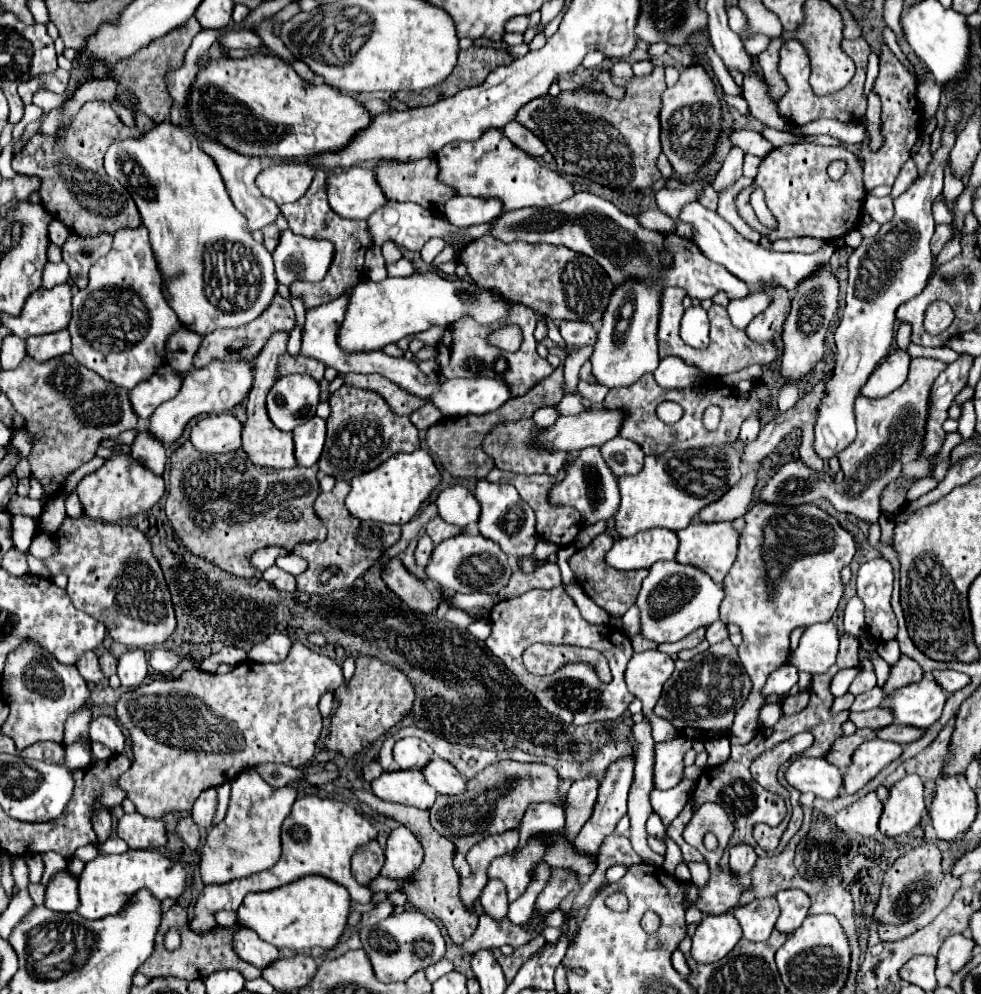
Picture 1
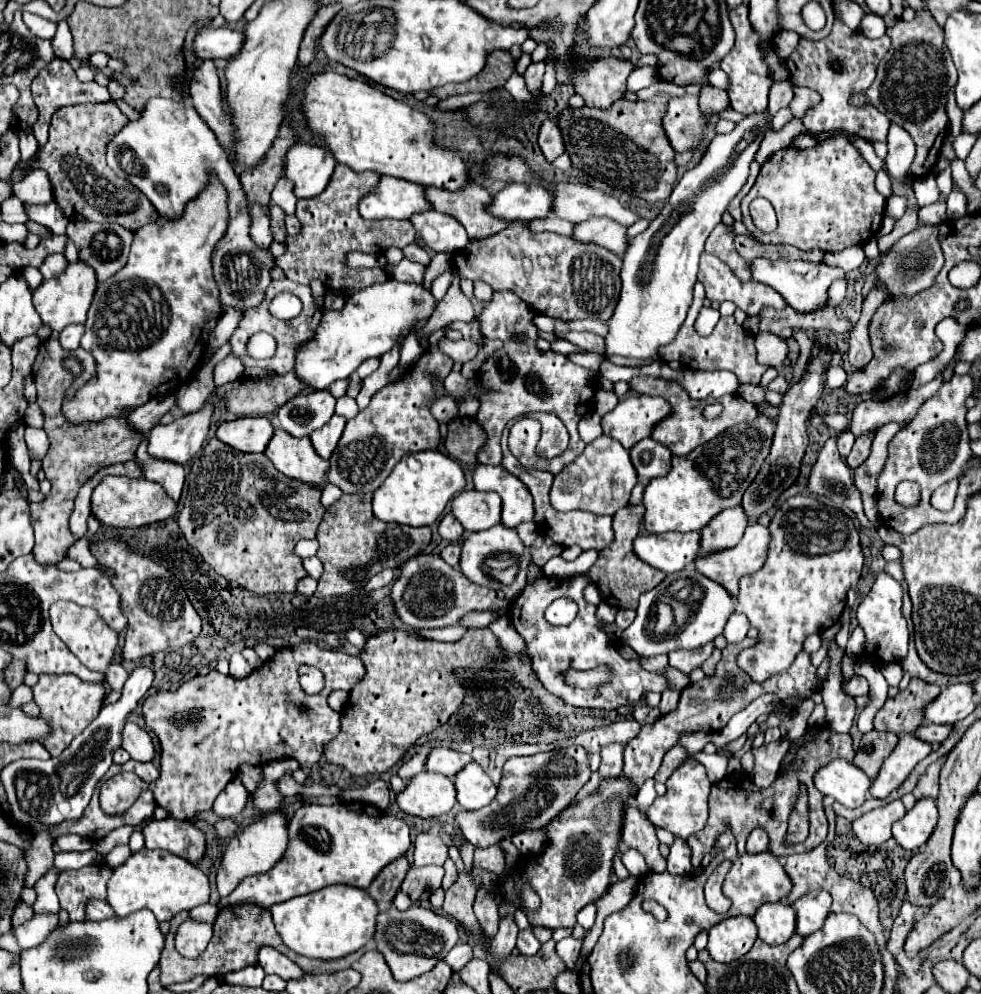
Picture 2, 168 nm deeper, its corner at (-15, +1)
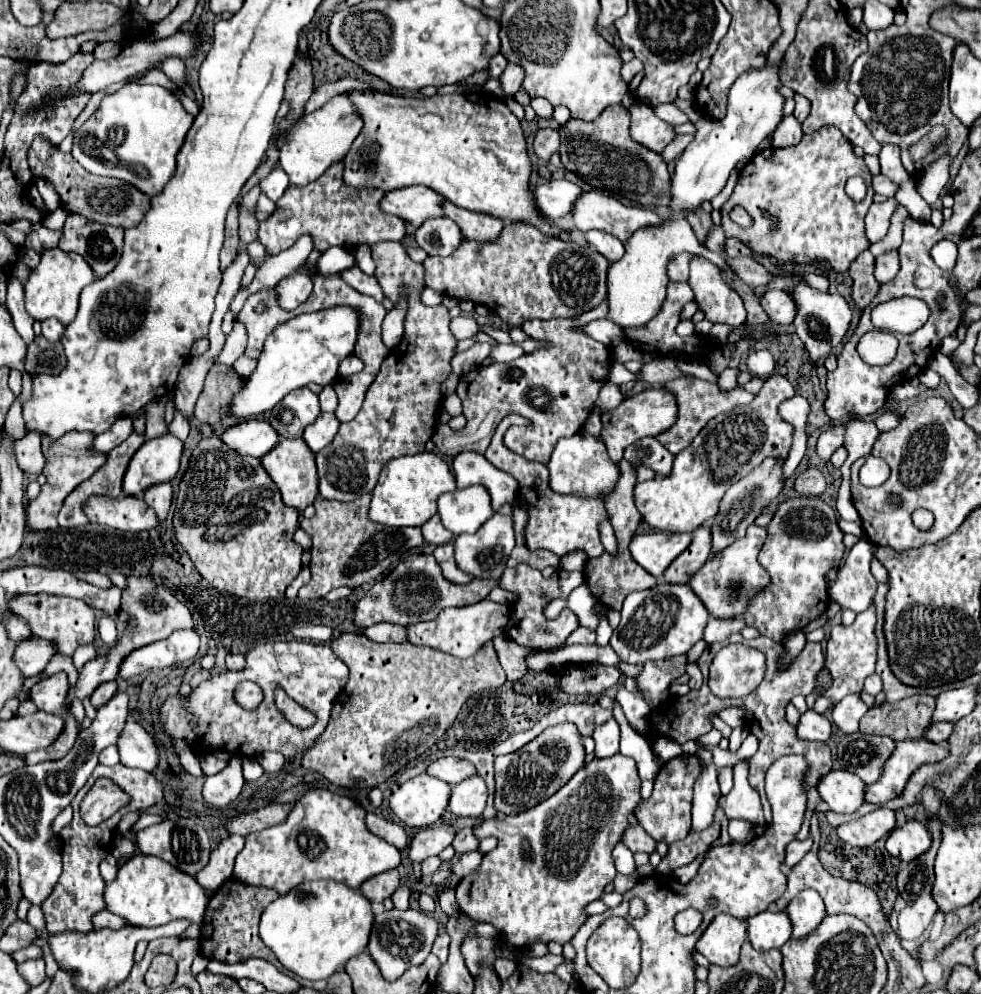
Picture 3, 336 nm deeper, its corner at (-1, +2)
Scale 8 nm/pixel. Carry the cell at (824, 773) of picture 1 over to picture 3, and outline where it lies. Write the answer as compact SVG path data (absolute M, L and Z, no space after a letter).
M831 770L817 784L819 796L833 812L855 812L863 804L865 784L847 770Z

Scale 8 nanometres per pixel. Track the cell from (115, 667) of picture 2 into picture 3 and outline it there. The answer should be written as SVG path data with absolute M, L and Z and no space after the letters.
M111 680L111 682L103 682L103 684L99 684L97 690L91 694L91 704L93 704L95 708L103 706L115 692L117 692L117 684L115 684L113 680Z

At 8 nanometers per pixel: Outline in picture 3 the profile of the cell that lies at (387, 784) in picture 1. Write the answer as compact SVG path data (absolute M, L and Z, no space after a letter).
M419 774L391 794L389 808L409 828L425 828L435 824L447 810L449 790L449 784L429 774Z

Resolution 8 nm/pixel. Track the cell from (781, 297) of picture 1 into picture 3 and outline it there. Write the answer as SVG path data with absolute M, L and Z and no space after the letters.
M725 368L725 370L719 374L719 386L721 386L721 390L723 390L723 392L729 392L729 390L737 388L737 386L735 386L737 376L739 376L739 368Z

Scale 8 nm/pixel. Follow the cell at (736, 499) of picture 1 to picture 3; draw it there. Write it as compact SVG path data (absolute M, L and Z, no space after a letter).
M703 524L697 530L693 530L691 536L693 536L693 542L685 550L685 554L681 554L681 558L677 558L677 562L673 562L673 566L669 566L669 570L665 570L663 576L667 582L689 582L689 578L711 556L711 528L709 528L709 524Z

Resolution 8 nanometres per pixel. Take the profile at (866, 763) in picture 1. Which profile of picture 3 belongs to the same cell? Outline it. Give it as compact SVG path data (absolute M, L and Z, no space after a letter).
M907 738L897 742L893 754L887 758L883 772L877 782L867 786L865 798L867 802L873 804L883 804L905 788L905 782L909 774L925 764L925 762L939 762L947 756L947 746L945 744L933 744L927 742L925 738Z

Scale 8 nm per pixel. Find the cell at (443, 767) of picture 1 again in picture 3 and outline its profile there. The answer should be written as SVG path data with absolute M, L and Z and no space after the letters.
M471 776L453 786L449 798L449 810L455 816L479 818L485 810L485 802L487 802L485 782L479 776Z

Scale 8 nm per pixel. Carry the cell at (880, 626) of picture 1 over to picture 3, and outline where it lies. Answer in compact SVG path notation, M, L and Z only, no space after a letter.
M871 604L867 610L859 612L855 622L849 628L843 628L841 624L831 628L829 640L827 640L827 658L825 658L825 666L829 668L831 676L833 676L833 686L823 694L829 696L835 704L853 692L861 692L863 690L863 680L875 672L875 664L877 664L877 636L875 636L875 604Z

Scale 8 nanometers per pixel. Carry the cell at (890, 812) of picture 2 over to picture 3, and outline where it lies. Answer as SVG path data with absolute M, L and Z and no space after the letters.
M877 808L875 812L869 812L853 822L837 826L837 834L843 842L851 846L871 846L879 838L885 838L895 828L895 812L889 808Z

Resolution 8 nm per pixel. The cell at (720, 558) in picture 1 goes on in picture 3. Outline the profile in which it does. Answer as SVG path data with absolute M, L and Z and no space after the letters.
M751 524L743 538L735 540L733 544L729 544L721 552L713 554L703 564L703 568L699 568L693 574L693 578L689 580L689 586L693 588L693 592L701 598L701 602L707 606L707 610L713 616L731 618L731 616L743 614L747 600L753 596L753 592L757 592L765 584L769 584L769 574L757 562L757 554L765 542L765 536L767 536L765 528Z

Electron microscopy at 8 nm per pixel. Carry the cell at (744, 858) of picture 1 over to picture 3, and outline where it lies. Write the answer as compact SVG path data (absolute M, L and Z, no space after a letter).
M731 820L729 822L729 836L733 838L733 842L743 842L749 836L751 828L753 828L753 824L747 820Z

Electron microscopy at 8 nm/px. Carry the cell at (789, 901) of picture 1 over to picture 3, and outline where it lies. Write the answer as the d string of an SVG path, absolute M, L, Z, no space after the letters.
M801 890L801 894L789 902L787 914L793 924L793 938L803 938L819 926L825 916L825 906L815 890Z

